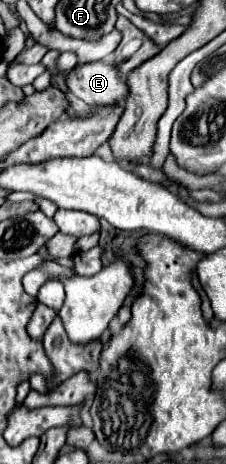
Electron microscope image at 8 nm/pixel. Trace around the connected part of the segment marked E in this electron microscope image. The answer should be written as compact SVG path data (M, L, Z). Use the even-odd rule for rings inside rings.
M112 61L78 65L66 73L66 83L76 97L92 108L120 105L130 93L128 83L120 79L120 71Z

